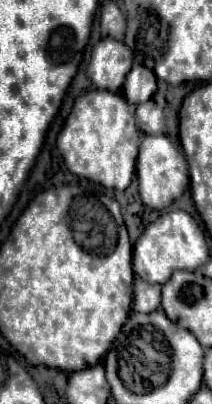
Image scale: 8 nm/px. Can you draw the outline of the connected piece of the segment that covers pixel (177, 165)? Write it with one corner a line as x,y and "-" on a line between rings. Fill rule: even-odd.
146,135
142,139
138,161
136,161
136,175
138,175
138,189
142,203
156,211
172,205
172,201
176,201
190,185
186,157
180,149
172,145
172,141
166,135

